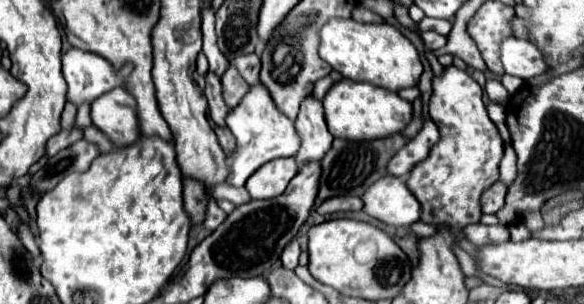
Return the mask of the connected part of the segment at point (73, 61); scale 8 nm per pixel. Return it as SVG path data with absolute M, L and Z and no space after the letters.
M75 47L63 55L63 77L69 87L67 101L75 107L93 103L103 93L119 87L119 79L115 79L115 71L111 71L107 59L99 59L99 55L83 53Z

